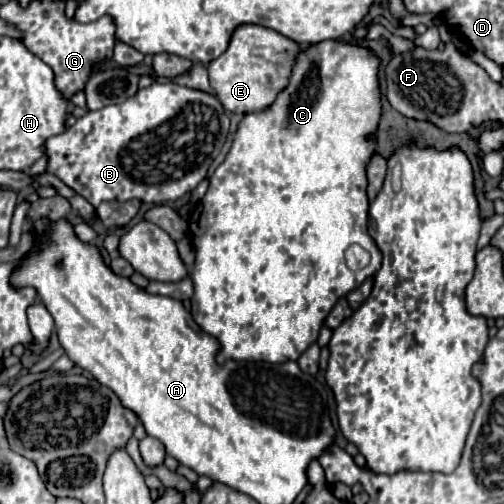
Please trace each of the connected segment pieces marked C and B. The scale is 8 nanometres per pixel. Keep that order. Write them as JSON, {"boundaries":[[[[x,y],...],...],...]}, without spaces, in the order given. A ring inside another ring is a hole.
{"boundaries":[[[[323,40],[317,44],[305,46],[291,68],[289,84],[277,94],[271,106],[259,112],[249,112],[243,116],[243,120],[237,124],[237,130],[233,132],[233,144],[225,156],[225,160],[217,166],[213,176],[209,178],[207,194],[197,204],[197,222],[195,214],[191,216],[189,230],[195,246],[195,268],[191,272],[191,280],[195,286],[195,294],[191,298],[191,314],[193,320],[201,326],[203,332],[213,336],[219,342],[217,362],[225,362],[227,358],[235,360],[253,360],[253,362],[287,362],[297,360],[311,342],[317,342],[319,328],[325,322],[325,316],[331,312],[335,302],[343,296],[347,296],[351,290],[359,288],[361,282],[369,276],[373,276],[381,266],[381,252],[375,244],[375,240],[367,232],[367,220],[369,220],[369,200],[367,200],[367,174],[365,168],[371,160],[371,156],[377,150],[375,132],[381,118],[381,90],[379,90],[379,66],[381,58],[365,46],[347,44],[341,40]],[[351,244],[361,244],[371,254],[371,262],[363,270],[349,270],[345,262],[345,250]]],[[[155,82],[149,88],[141,88],[121,104],[111,104],[97,112],[89,110],[63,134],[51,136],[45,142],[47,172],[59,176],[95,208],[105,200],[125,202],[131,198],[147,204],[163,204],[197,188],[197,184],[207,176],[213,160],[219,156],[227,134],[229,118],[213,94],[179,86],[177,82]]]]}

